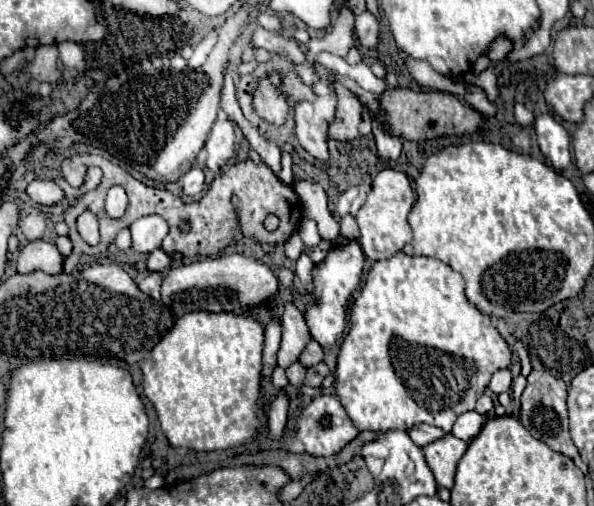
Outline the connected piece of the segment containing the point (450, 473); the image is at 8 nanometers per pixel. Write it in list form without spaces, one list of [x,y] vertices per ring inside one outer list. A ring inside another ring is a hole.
[[[445,435],[429,445],[425,445],[423,449],[425,461],[431,469],[431,473],[435,475],[437,487],[453,487],[453,477],[455,477],[455,467],[459,463],[459,459],[463,457],[463,453],[467,451],[467,443],[453,437],[453,435]]]

